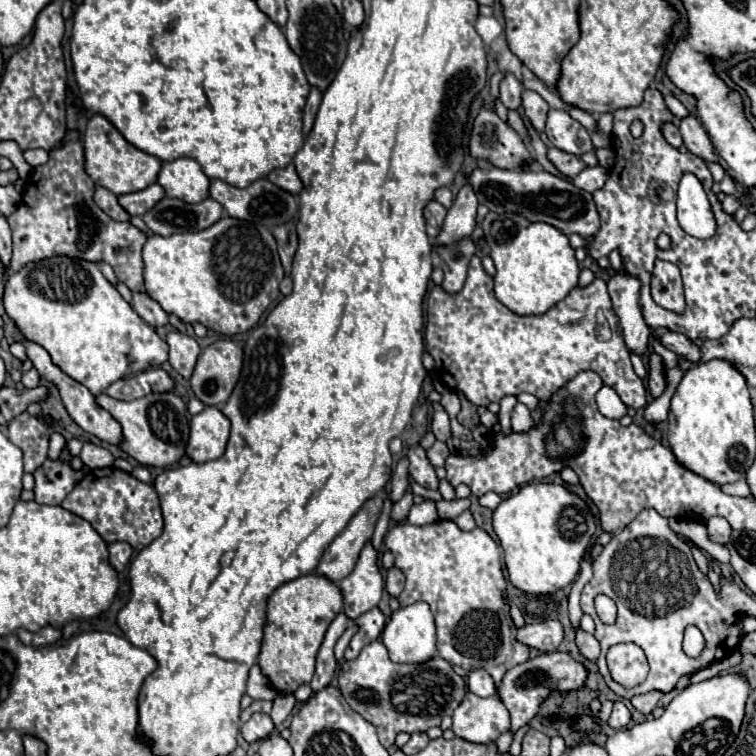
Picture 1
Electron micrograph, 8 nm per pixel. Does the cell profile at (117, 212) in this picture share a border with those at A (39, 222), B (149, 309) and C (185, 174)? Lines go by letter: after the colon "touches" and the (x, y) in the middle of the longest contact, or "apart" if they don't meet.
A: touches (102, 210)
B: apart
C: apart

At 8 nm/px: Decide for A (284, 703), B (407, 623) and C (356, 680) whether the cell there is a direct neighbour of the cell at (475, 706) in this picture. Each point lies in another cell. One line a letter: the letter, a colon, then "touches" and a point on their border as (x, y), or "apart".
A: apart
B: apart
C: touches (459, 702)

